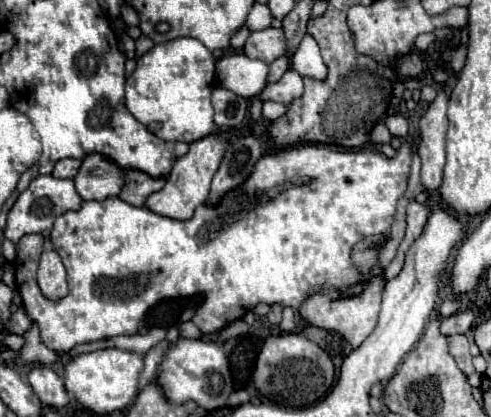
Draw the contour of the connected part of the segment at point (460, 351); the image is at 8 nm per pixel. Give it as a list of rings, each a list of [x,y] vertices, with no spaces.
[[[466,335],[448,337],[448,343],[450,343],[450,353],[452,353],[454,361],[458,363],[460,371],[466,375],[472,375],[474,367],[472,367],[472,355],[470,355],[470,345],[468,345]]]

